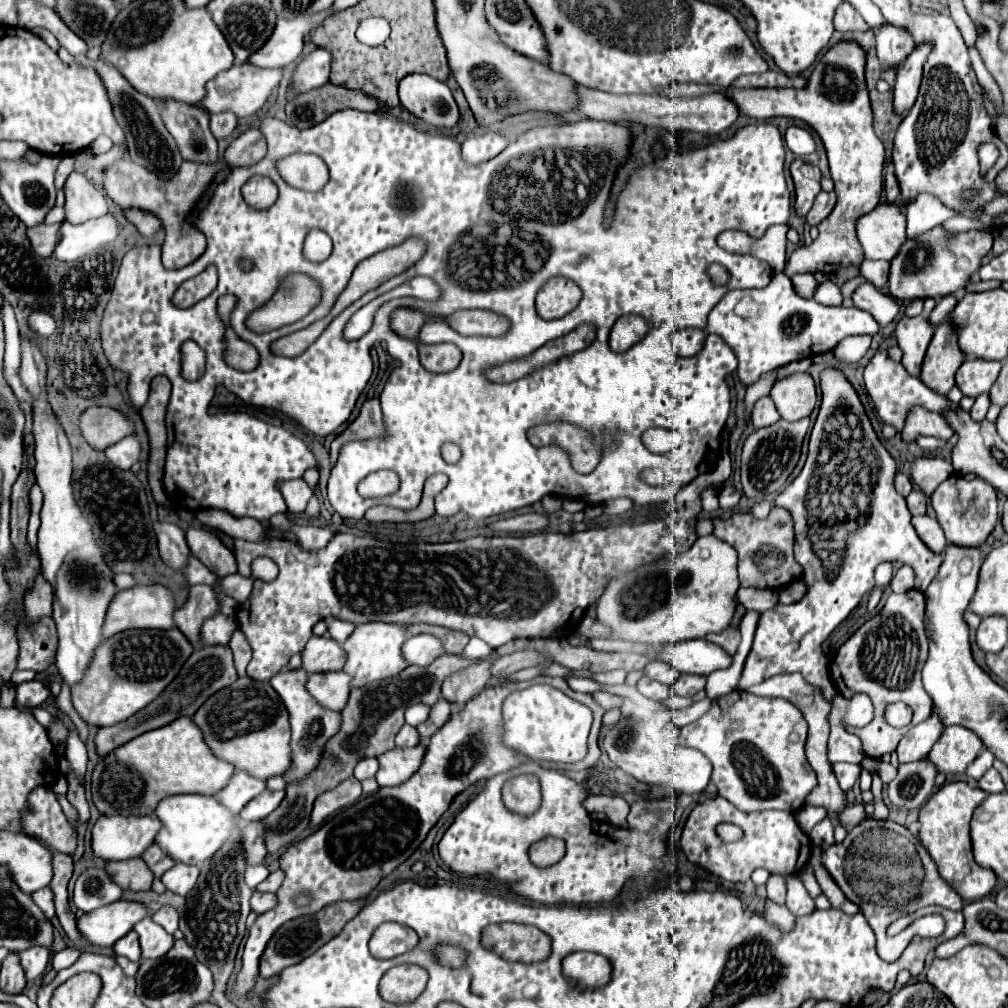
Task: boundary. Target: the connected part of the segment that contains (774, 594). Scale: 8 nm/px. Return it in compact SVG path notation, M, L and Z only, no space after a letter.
M739 588L737 600L747 610L755 610L755 612L763 614L765 610L771 610L779 604L779 592L777 590L757 590L757 588Z

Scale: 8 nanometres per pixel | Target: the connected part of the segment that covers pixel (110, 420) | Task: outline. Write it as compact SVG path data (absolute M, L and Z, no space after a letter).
M87 408L79 420L83 438L97 450L119 442L135 432L135 424L115 408Z

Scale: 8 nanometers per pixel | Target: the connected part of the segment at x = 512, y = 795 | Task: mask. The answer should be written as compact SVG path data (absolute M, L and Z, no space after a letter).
M523 774L509 778L503 788L503 800L507 808L519 814L531 814L539 808L541 792L539 792L539 778L533 774Z

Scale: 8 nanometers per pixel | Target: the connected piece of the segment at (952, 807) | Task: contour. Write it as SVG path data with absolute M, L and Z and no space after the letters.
M949 782L943 788L939 788L929 802L921 808L919 812L919 822L921 822L921 830L919 830L919 838L923 842L923 846L927 848L927 852L931 854L931 858L935 860L939 874L943 876L943 880L947 880L947 884L953 886L953 890L965 900L979 900L983 896L987 896L995 884L997 884L997 876L993 870L979 866L973 860L973 850L971 850L971 836L969 836L969 822L971 816L975 812L975 808L987 798L987 794L981 788L973 788L967 782Z

